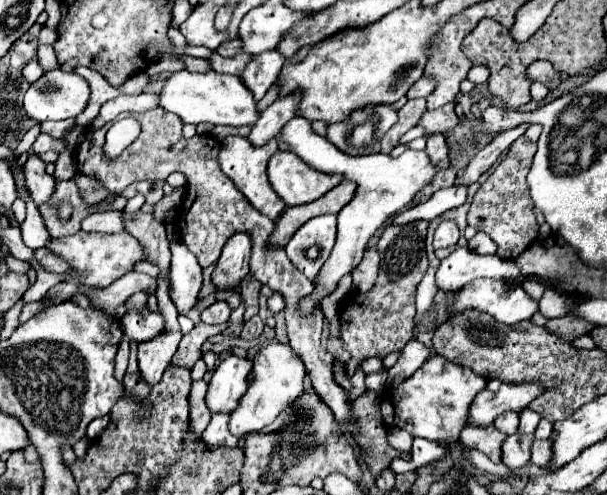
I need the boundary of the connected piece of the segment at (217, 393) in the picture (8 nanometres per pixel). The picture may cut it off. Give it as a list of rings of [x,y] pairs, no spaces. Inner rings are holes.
[[[230,354],[226,360],[220,362],[220,366],[214,370],[208,392],[206,392],[206,406],[212,414],[230,414],[234,408],[238,408],[240,398],[246,394],[248,384],[246,376],[252,370],[252,360],[238,358]]]

